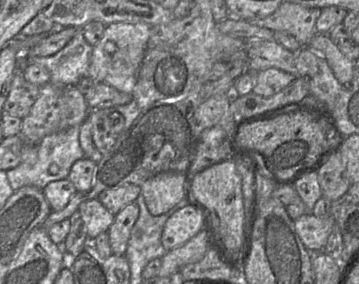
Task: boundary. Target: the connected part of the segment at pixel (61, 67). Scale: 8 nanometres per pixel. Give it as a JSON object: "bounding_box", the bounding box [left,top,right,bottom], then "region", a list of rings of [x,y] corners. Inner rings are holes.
{"bounding_box":[22,28,92,87],"region":[[[76,28],[73,38],[53,55],[27,57],[22,54],[22,60],[45,67],[50,73],[49,82],[57,87],[76,86],[82,77],[88,77],[92,49],[81,28]]]}

